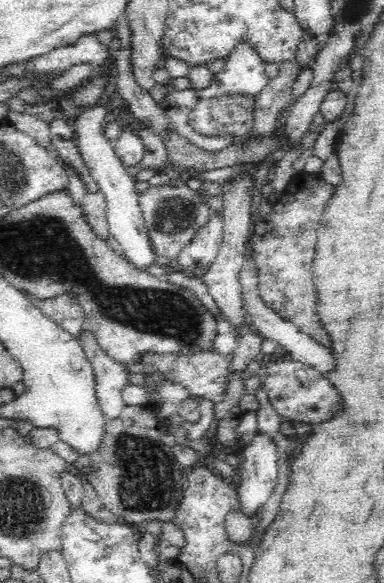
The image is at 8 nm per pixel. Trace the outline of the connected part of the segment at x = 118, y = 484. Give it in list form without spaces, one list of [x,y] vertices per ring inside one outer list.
[[[128,405],[122,409],[118,417],[110,418],[105,423],[104,433],[94,457],[94,459],[98,462],[98,470],[91,471],[86,476],[87,480],[94,486],[96,493],[101,497],[102,503],[106,506],[106,509],[112,511],[112,513],[120,519],[118,522],[124,522],[125,524],[131,524],[134,526],[134,524],[147,519],[156,519],[158,521],[171,520],[173,511],[177,508],[181,497],[184,495],[186,486],[186,470],[178,463],[172,448],[163,443],[162,439],[160,439],[160,437],[162,437],[162,429],[163,428],[158,423],[154,409],[152,409],[149,405]]]

